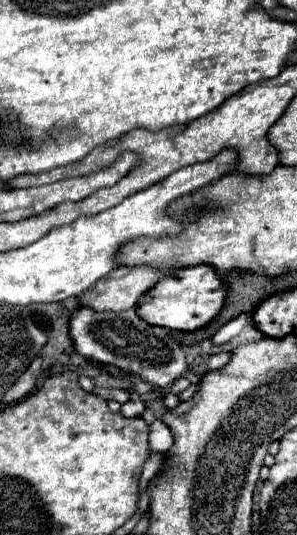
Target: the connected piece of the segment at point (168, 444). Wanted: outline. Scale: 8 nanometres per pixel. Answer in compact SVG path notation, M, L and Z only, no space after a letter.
M154 420L150 424L150 448L152 452L168 452L174 444L174 436L170 428L162 420Z

